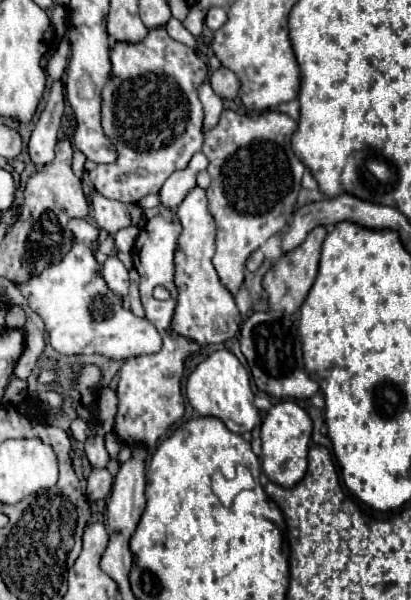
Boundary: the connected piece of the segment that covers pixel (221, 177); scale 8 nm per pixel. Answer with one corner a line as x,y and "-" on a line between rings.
225,110
215,128
205,132
203,154
209,158
211,184
207,188
209,212
217,226
213,264
223,284
237,294
243,284
245,260
269,236
283,230
291,218
305,172
303,162
293,154
291,136
297,122
287,114
269,110
251,118

